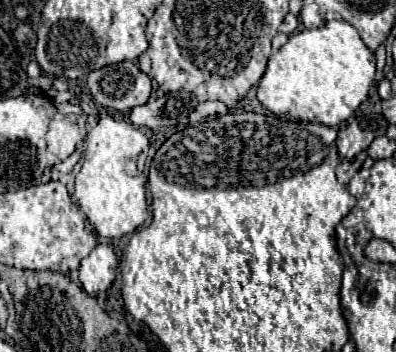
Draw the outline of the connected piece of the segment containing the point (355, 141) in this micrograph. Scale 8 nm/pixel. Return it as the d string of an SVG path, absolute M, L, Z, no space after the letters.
M356 118L348 120L344 126L340 126L340 132L336 138L340 158L348 158L348 160L354 158L362 150L366 150L374 138L376 138L374 130L362 128L362 124Z

